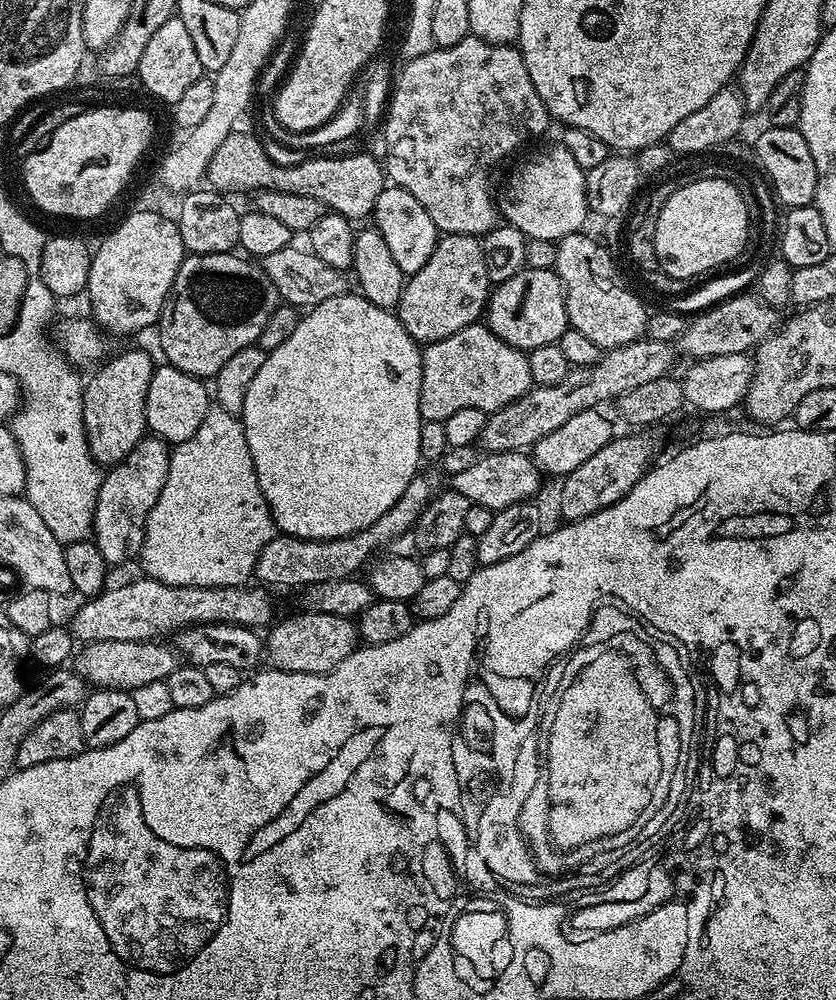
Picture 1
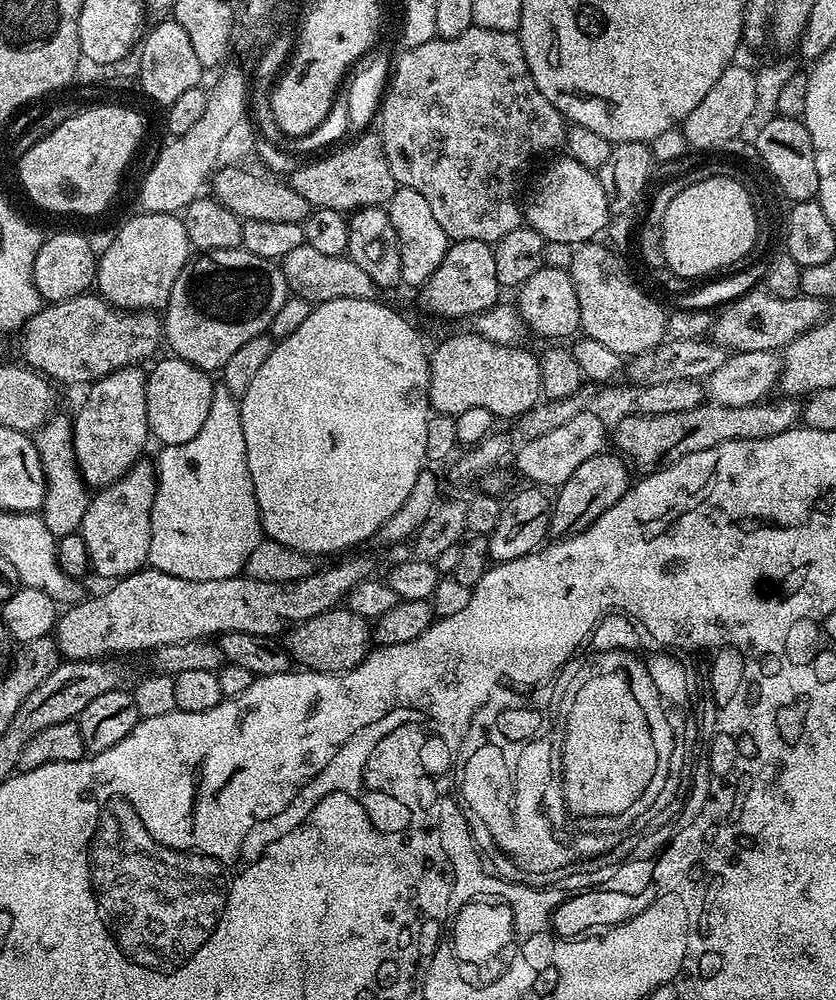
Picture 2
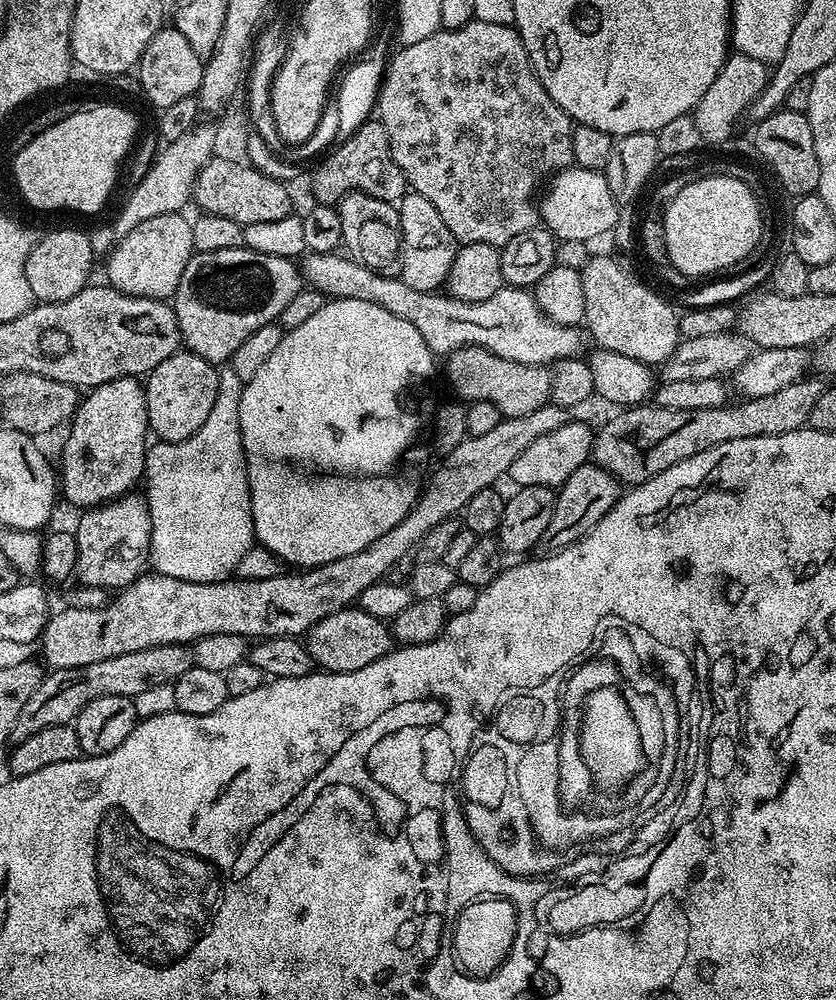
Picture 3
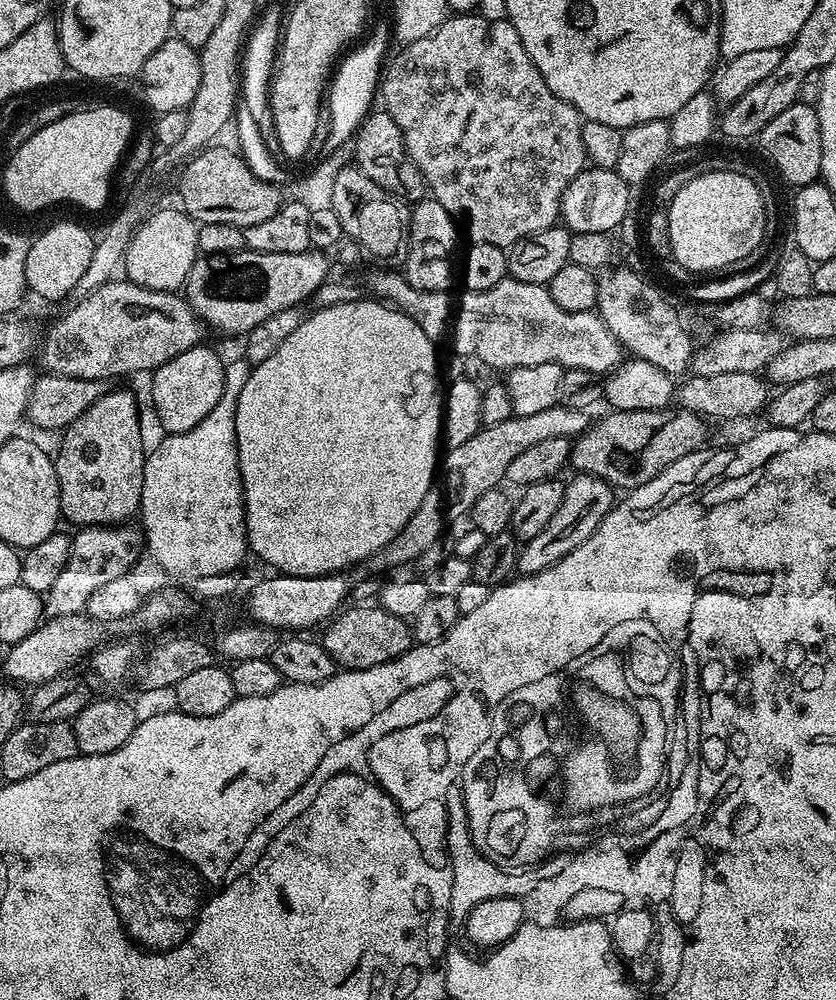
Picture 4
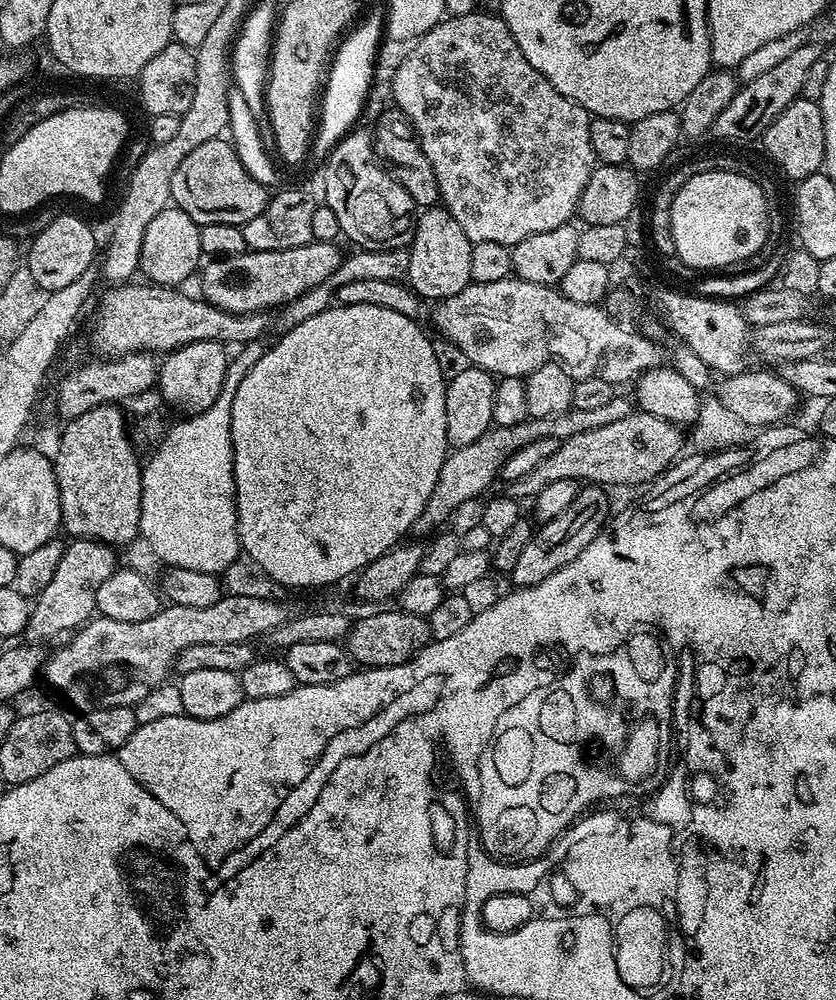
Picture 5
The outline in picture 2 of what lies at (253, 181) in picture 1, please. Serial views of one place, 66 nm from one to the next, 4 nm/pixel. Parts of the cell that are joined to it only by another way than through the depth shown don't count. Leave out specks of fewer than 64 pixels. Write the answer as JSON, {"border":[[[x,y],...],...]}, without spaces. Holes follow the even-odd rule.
{"border":[[[368,130],[357,136],[360,137],[350,141],[345,148],[340,146],[321,155],[321,160],[309,159],[309,164],[302,165],[290,177],[292,188],[298,190],[298,194],[302,194],[302,198],[306,198],[312,208],[351,214],[357,208],[379,208],[387,205],[389,198],[395,194],[398,185],[394,174],[390,174],[390,162],[386,162],[379,135]],[[336,150],[337,152],[334,152]],[[328,154],[329,156],[326,156]]]}

